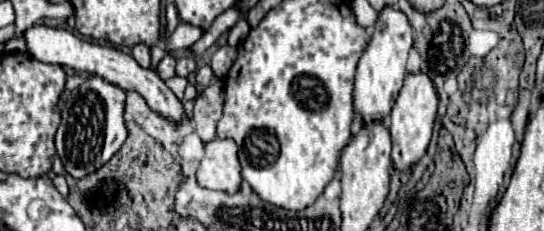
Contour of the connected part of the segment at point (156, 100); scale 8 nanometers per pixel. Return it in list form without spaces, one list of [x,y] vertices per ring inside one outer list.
[[[32,25],[24,31],[24,39],[26,39],[26,49],[28,53],[42,61],[42,63],[58,63],[62,67],[72,67],[74,71],[84,71],[90,75],[98,75],[104,81],[124,89],[124,91],[136,91],[140,93],[146,103],[158,111],[160,115],[168,117],[170,121],[178,121],[184,115],[182,103],[176,99],[176,95],[166,87],[166,83],[152,71],[152,69],[144,69],[140,67],[130,55],[112,49],[112,47],[100,47],[94,45],[90,41],[84,41],[80,37],[76,37],[74,33],[66,31],[66,29],[54,29],[48,25]]]

